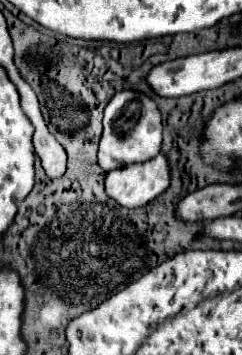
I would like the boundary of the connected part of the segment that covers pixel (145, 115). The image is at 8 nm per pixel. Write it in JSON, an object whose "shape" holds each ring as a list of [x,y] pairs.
{"shape":[[[122,90],[116,92],[116,96],[108,102],[104,110],[104,132],[100,140],[100,150],[98,150],[98,160],[100,166],[110,172],[114,168],[126,166],[126,164],[136,164],[136,162],[146,162],[154,158],[160,152],[162,144],[162,114],[158,104],[136,90]]]}

